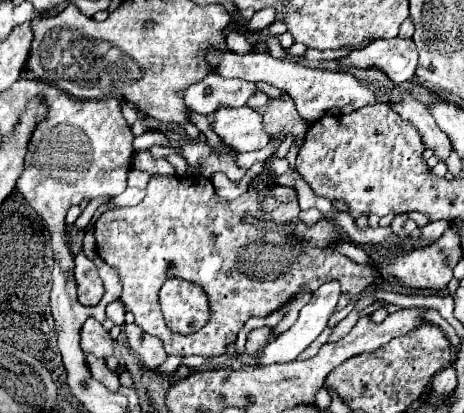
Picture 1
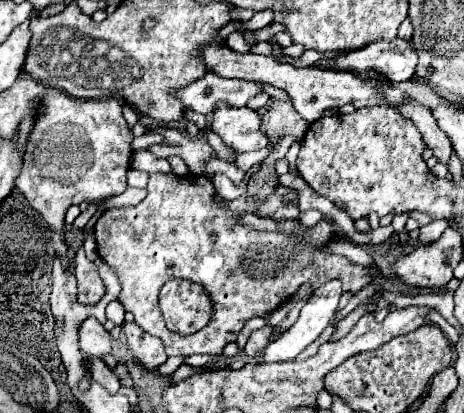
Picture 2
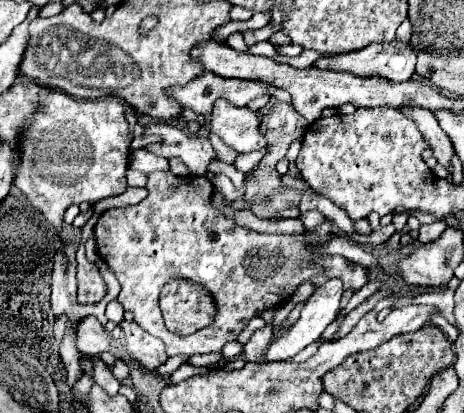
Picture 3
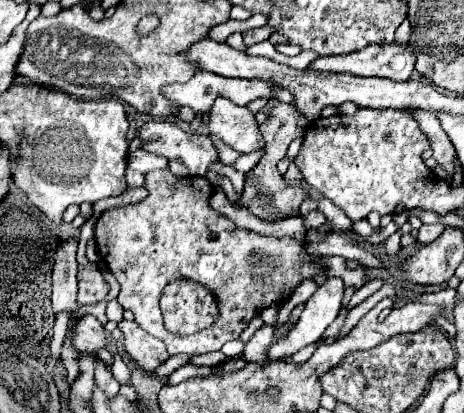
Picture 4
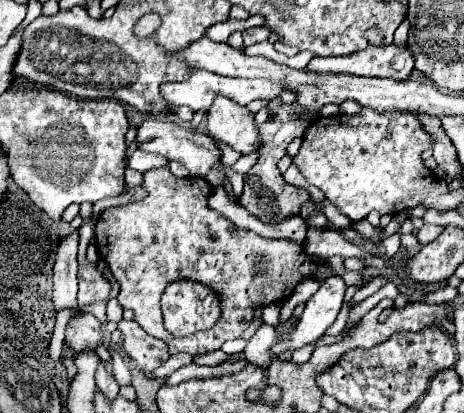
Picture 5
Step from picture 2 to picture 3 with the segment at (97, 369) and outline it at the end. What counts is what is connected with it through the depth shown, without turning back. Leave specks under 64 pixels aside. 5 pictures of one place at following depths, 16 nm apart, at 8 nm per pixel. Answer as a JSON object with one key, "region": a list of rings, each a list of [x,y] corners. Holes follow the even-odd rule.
{"region":[[[96,358],[96,368],[94,368],[94,382],[106,390],[108,396],[116,396],[118,394],[118,388],[120,388],[120,382],[114,378],[114,374],[110,372],[110,368],[100,360]]]}

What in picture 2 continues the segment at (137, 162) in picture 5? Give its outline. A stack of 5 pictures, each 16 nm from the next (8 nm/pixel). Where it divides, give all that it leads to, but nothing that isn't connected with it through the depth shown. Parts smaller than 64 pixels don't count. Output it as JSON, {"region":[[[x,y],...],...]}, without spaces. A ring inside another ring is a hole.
{"region":[[[138,150],[132,155],[131,168],[147,173],[172,173],[172,168],[165,158],[157,158],[148,150]]]}

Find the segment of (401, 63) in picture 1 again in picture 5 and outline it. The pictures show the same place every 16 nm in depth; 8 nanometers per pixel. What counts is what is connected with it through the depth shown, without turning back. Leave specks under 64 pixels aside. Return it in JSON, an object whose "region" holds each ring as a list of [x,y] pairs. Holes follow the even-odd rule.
{"region":[[[368,48],[366,52],[354,52],[352,56],[336,58],[312,58],[304,72],[314,74],[356,74],[356,76],[376,76],[376,78],[394,78],[406,80],[414,68],[410,50],[396,48]]]}

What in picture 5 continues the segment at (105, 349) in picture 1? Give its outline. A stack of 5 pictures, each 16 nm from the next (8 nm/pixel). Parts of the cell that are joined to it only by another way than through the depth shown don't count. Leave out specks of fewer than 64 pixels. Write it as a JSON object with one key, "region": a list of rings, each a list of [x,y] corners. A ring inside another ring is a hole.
{"region":[[[88,312],[74,314],[66,324],[66,342],[76,350],[84,348],[96,348],[104,338],[102,324],[98,318],[94,318]]]}

